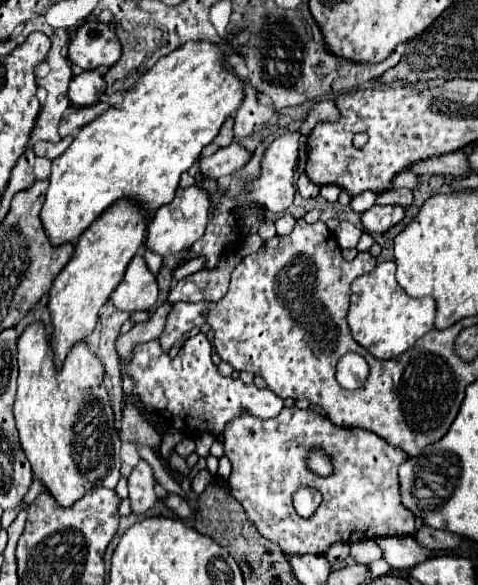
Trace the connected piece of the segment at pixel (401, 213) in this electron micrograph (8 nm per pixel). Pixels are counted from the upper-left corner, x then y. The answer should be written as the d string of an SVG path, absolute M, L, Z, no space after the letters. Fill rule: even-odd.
M373 205L361 217L365 229L373 233L385 233L389 227L399 223L405 217L405 209L401 205Z

